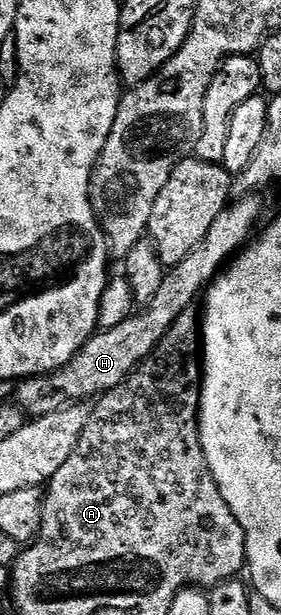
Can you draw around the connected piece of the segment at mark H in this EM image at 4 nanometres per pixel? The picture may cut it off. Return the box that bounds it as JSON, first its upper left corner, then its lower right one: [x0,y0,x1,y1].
[16,194,262,418]

